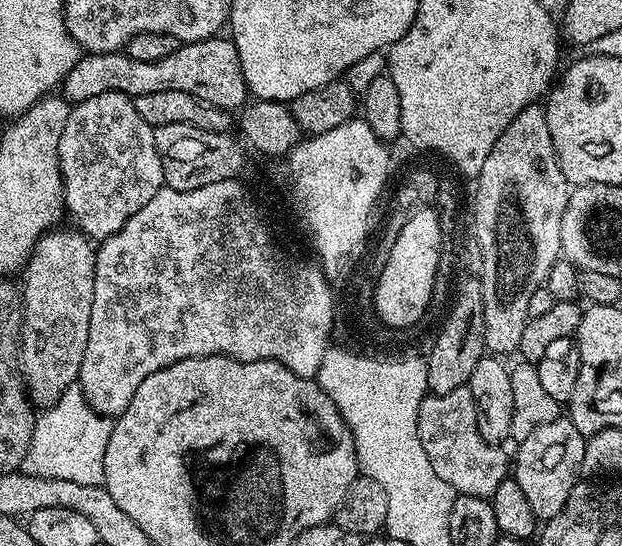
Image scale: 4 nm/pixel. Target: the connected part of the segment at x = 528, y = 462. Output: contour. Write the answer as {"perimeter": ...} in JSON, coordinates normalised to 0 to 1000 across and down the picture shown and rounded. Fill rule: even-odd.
{"perimeter":[[[895,762],[859,784],[852,799],[834,804],[830,839],[826,832],[826,874],[863,952],[897,945],[910,916],[916,916],[920,897],[936,868],[941,808],[941,797],[923,784],[912,762]]]}

